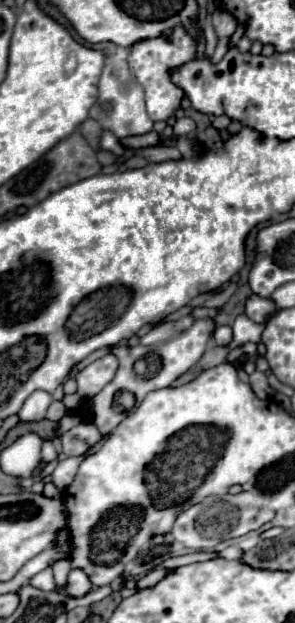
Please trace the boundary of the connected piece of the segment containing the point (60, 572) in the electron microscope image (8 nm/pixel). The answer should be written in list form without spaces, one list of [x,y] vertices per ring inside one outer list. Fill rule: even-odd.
[[[60,559],[54,563],[54,581],[58,589],[64,589],[64,585],[68,583],[68,573],[72,571],[72,563],[68,559]]]

